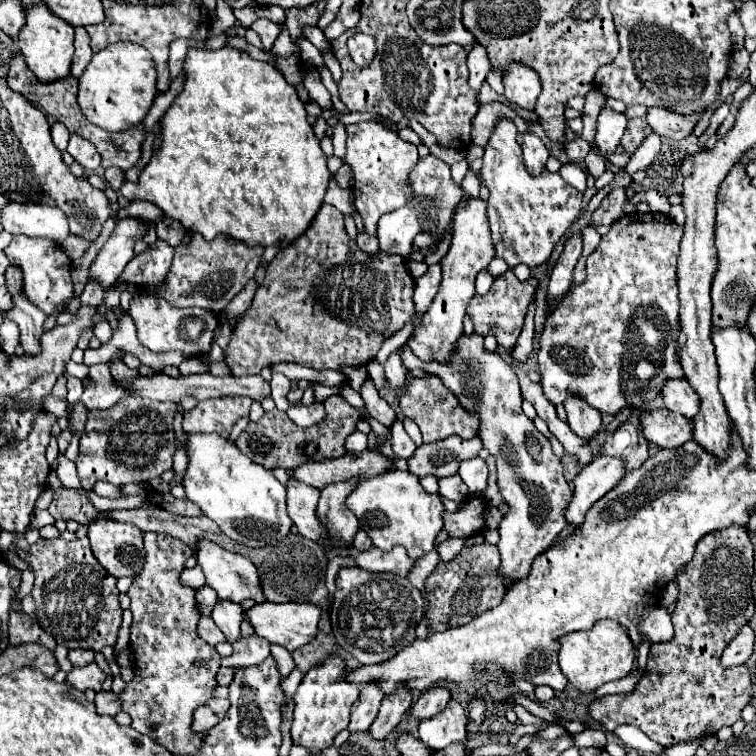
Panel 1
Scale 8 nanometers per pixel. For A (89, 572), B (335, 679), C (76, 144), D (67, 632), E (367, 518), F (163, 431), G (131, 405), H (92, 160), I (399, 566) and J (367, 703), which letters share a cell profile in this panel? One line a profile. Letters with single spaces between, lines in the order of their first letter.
A D
B
C H
E
F G
I
J

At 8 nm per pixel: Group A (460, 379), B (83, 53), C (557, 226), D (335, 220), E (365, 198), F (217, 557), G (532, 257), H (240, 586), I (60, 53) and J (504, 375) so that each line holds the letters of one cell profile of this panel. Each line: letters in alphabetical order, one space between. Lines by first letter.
A J
B
C G
D
E
F H
I

